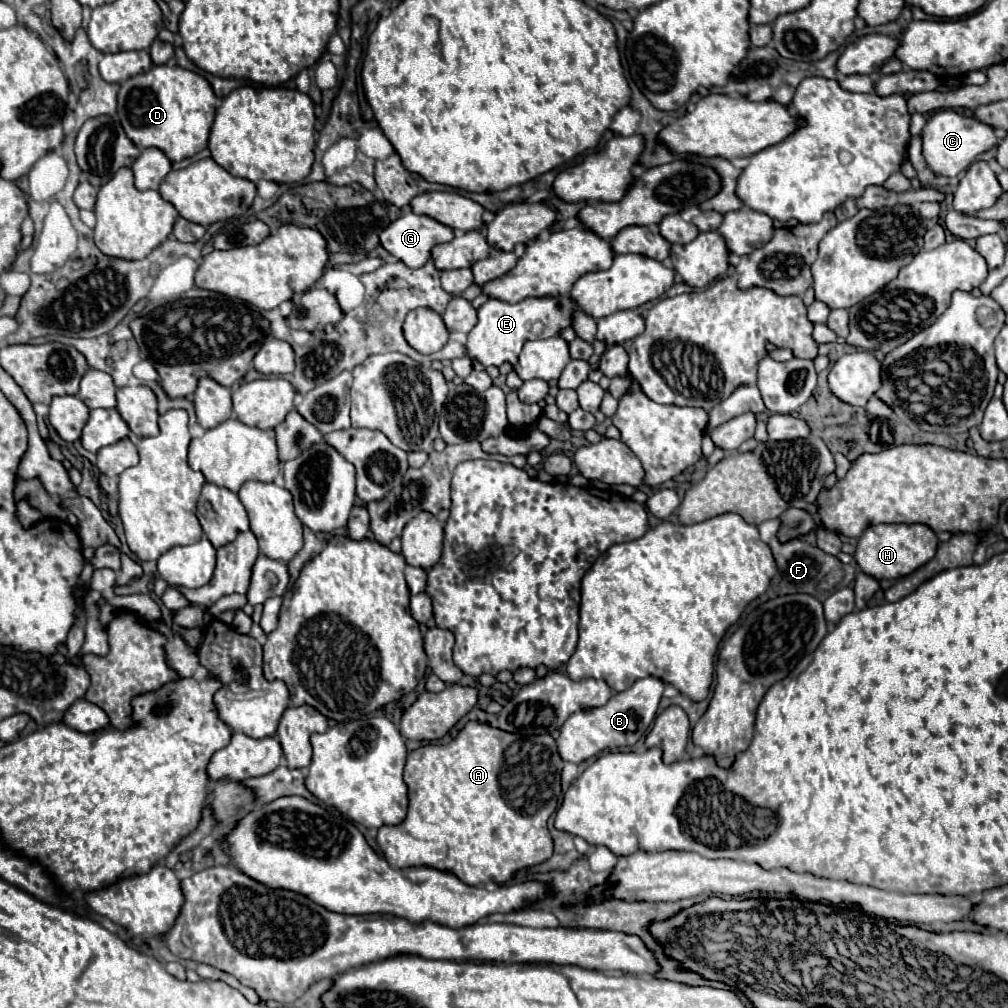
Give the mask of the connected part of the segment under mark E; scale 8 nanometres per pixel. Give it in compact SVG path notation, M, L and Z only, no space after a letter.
M568 295L566 297L540 297L540 299L528 297L518 303L488 299L482 307L478 307L478 323L468 333L466 355L474 361L480 361L484 367L488 365L500 367L506 361L516 365L522 345L530 339L536 339L536 335L532 333L532 325L536 321L544 323L544 331L540 333L540 337L554 337L558 335L560 329L570 327L574 309L576 309L576 303Z

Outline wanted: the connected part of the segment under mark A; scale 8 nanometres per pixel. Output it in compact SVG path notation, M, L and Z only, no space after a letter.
M468 721L466 727L450 743L446 743L446 745L424 745L424 747L418 747L418 749L408 753L406 767L404 767L404 783L408 785L408 815L400 825L384 825L384 827L378 829L378 837L376 837L378 847L382 849L384 859L392 867L398 867L398 869L426 865L426 867L434 867L434 869L440 869L440 871L450 871L460 881L464 881L466 885L490 885L490 883L502 885L518 869L538 865L538 863L546 861L552 855L552 837L548 833L546 821L554 813L558 797L560 797L562 767L564 767L564 761L556 751L556 741L548 733L544 733L542 737L538 735L538 739L522 739L520 735L512 735L508 731L502 731L502 729L494 729L488 723Z

